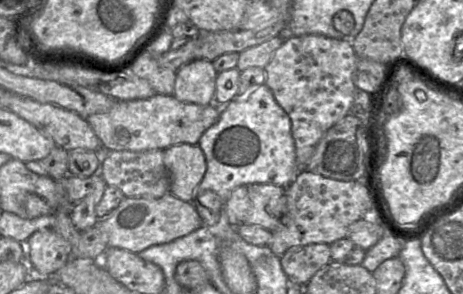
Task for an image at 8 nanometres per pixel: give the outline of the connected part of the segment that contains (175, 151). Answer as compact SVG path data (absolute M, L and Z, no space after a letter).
M180 143L164 150L164 164L170 177L170 193L191 202L206 172L206 159L198 144Z

